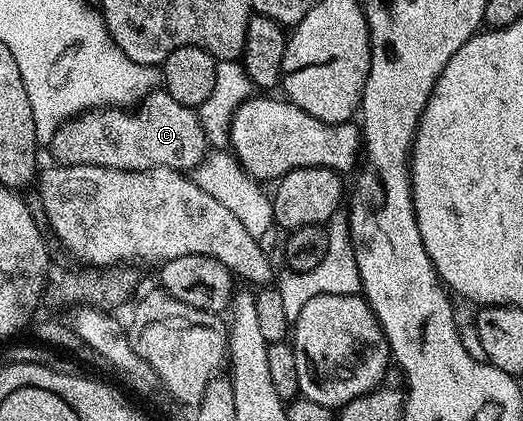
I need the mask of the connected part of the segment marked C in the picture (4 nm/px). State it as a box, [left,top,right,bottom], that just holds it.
[47,88,207,172]

